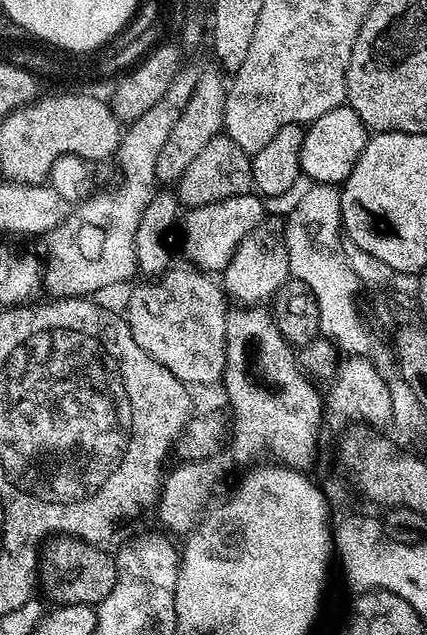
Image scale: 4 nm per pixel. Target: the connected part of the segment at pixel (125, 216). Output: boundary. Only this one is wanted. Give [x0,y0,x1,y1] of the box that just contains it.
[40,62,202,299]

